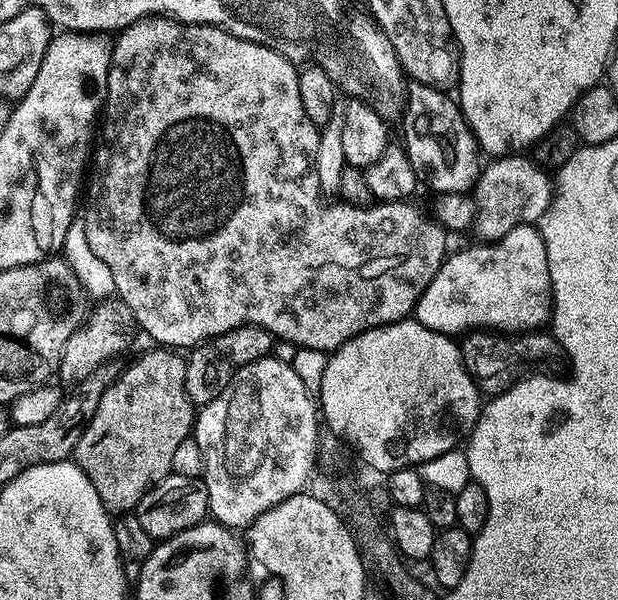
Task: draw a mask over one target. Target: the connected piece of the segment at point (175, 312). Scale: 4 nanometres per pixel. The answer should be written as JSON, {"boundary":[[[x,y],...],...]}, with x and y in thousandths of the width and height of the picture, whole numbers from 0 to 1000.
{"boundary":[[[265,28],[222,32],[188,63],[189,73],[184,70],[180,78],[176,147],[170,157],[167,203],[160,212],[160,243],[141,298],[144,327],[134,332],[134,363],[147,417],[173,440],[173,448],[180,448],[188,497],[212,515],[223,547],[236,552],[249,565],[249,573],[275,582],[311,582],[320,572],[405,538],[432,548],[450,567],[463,565],[474,572],[476,580],[495,578],[537,588],[594,548],[644,538],[673,520],[678,495],[720,440],[723,387],[696,353],[693,358],[668,335],[610,335],[594,345],[576,345],[557,335],[524,338],[519,333],[523,313],[506,273],[519,222],[503,195],[497,195],[497,182],[490,182],[476,100],[427,72],[388,65],[340,38],[293,38]]]}

